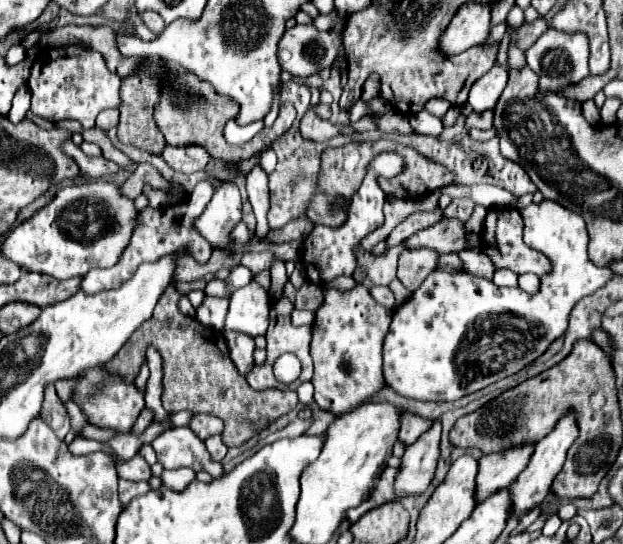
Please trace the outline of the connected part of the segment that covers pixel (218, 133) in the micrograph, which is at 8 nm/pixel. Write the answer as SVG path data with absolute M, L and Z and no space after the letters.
M166 70L160 78L160 100L154 108L154 120L156 126L160 128L160 132L164 134L166 142L170 146L186 146L186 144L196 144L208 150L208 154L212 158L220 158L220 160L244 160L250 158L258 152L262 152L264 148L270 148L270 144L282 136L294 122L296 118L296 110L292 102L284 102L280 106L280 114L274 122L272 128L266 128L262 132L262 136L268 142L248 142L244 146L232 146L224 140L224 124L236 116L238 112L238 102L230 100L228 96L218 94L214 88L210 88L210 84L206 84L204 80L198 80L198 76L194 76L192 72L176 72L176 70Z

